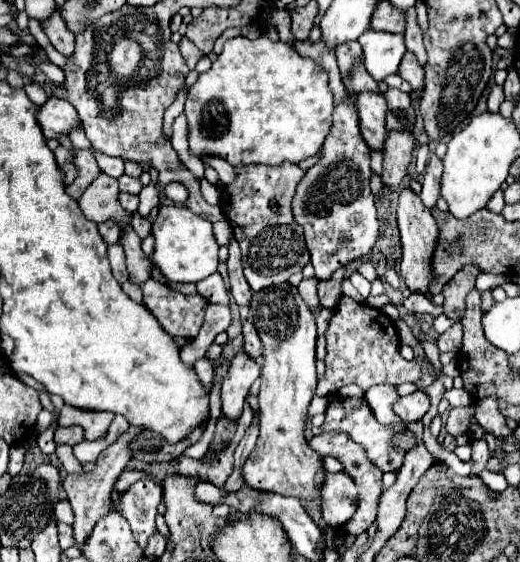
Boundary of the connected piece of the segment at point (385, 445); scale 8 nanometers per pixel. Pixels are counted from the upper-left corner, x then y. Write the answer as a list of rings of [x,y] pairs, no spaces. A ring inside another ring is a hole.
[[[334,398],[328,404],[326,410],[326,420],[322,424],[322,430],[338,430],[338,432],[346,432],[356,444],[360,444],[366,450],[366,458],[380,468],[382,472],[398,472],[402,466],[402,460],[406,456],[404,450],[400,450],[394,444],[394,438],[408,432],[406,424],[380,424],[376,420],[376,416],[372,414],[372,408],[368,406],[368,402],[364,398]]]

